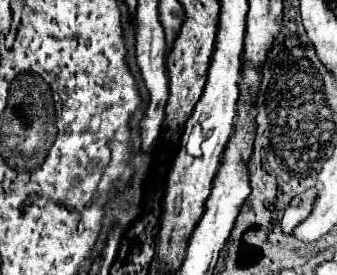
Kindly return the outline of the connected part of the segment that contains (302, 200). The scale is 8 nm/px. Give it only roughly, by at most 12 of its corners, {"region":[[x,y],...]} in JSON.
{"region":[[314,188],[292,198],[282,218],[290,232],[312,212]]}

